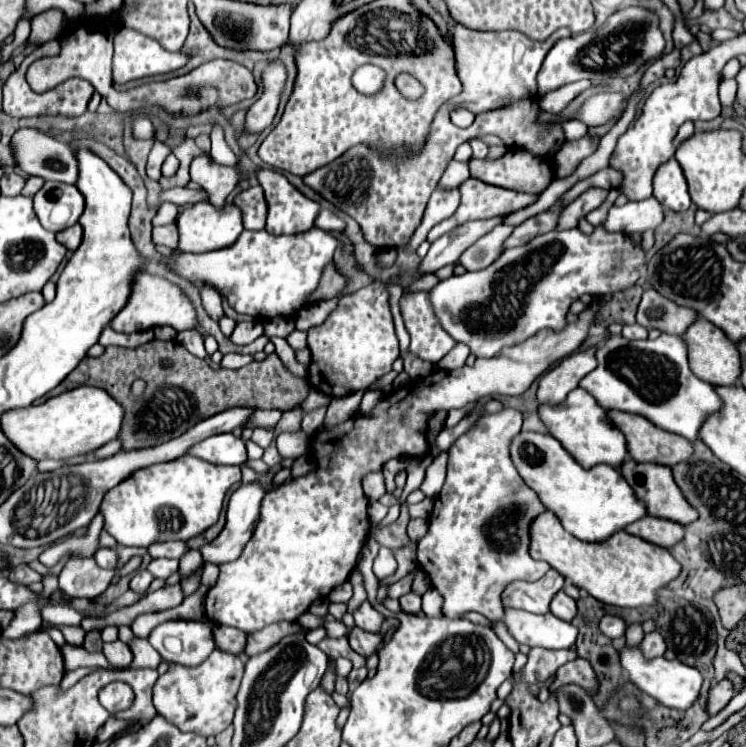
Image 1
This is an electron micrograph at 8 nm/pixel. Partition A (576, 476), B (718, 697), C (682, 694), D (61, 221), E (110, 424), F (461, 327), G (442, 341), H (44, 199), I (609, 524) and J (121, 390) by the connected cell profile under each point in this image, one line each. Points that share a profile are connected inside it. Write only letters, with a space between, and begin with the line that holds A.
A I
B
C
D H
E
F
G
J

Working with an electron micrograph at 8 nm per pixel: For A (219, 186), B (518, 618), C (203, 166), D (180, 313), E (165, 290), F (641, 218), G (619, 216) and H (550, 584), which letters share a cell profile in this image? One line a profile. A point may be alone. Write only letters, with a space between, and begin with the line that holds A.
A C
B
D E
F G
H

